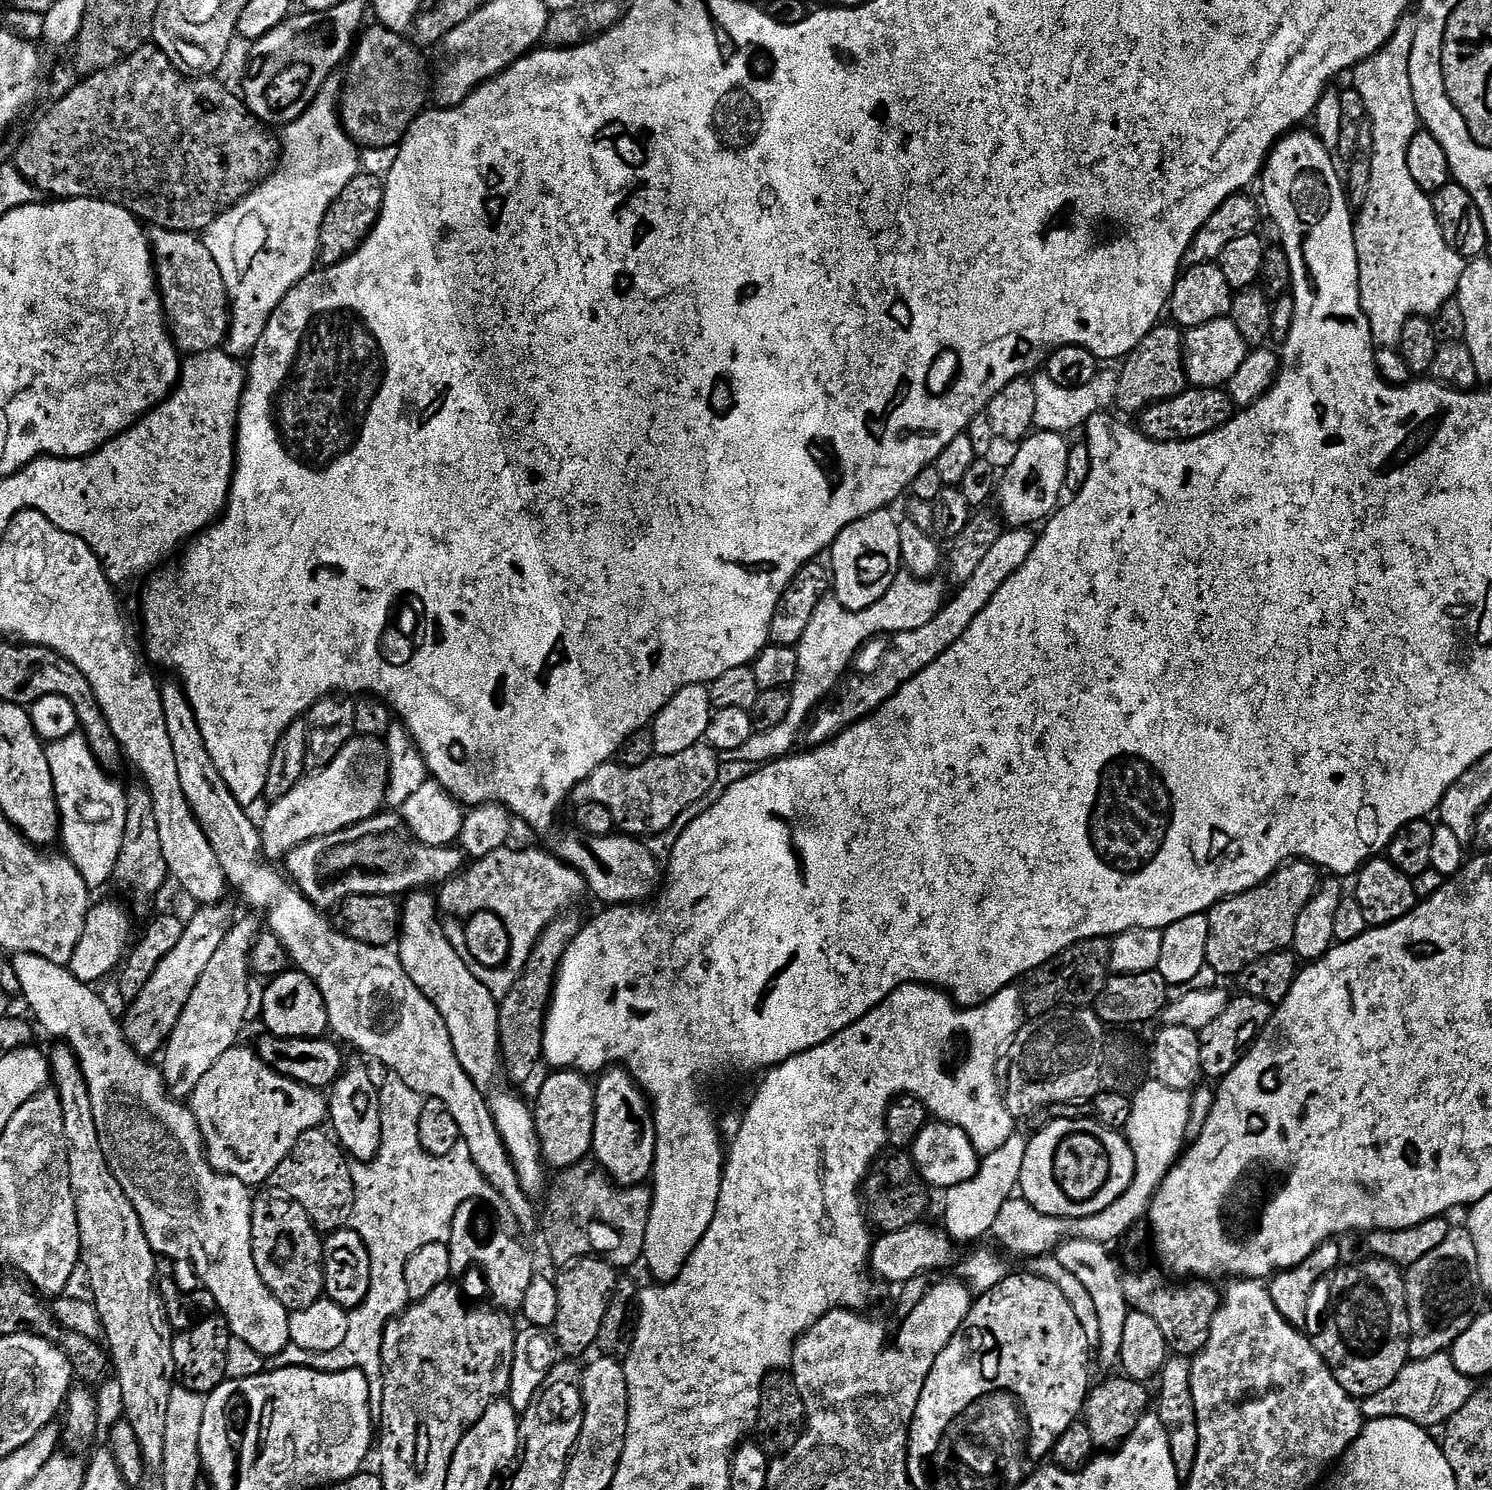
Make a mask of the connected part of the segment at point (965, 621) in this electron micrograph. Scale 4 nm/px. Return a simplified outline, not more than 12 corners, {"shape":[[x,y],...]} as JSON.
{"shape":[[1009,527],[918,630],[891,637],[882,669],[902,685],[962,638],[1034,550]]}

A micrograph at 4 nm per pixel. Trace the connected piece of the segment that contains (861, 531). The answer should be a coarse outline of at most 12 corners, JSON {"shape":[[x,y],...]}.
{"shape":[[881,510],[830,545],[830,588],[852,612],[901,575],[900,520]]}

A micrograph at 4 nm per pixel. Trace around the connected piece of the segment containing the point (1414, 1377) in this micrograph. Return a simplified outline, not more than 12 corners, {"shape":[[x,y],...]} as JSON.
{"shape":[[1448,1352],[1405,1364],[1368,1420],[1447,1425],[1473,1391]]}

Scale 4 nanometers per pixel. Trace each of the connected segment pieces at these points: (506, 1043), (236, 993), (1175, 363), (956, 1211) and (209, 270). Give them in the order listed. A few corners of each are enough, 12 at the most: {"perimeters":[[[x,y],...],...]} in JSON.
{"perimeters":[[[552,919],[499,1001],[502,1072],[516,1084],[544,1055],[556,970],[582,927]],[[250,916],[225,931],[162,1049],[191,1097],[237,1047],[250,1004]],[[1153,328],[1119,365],[1117,409],[1180,396],[1184,336]],[[1027,1139],[985,1153],[972,1179],[945,1189],[957,1243],[989,1235],[1019,1187]],[[152,226],[160,303],[184,354],[219,349],[222,270],[194,232]]]}

